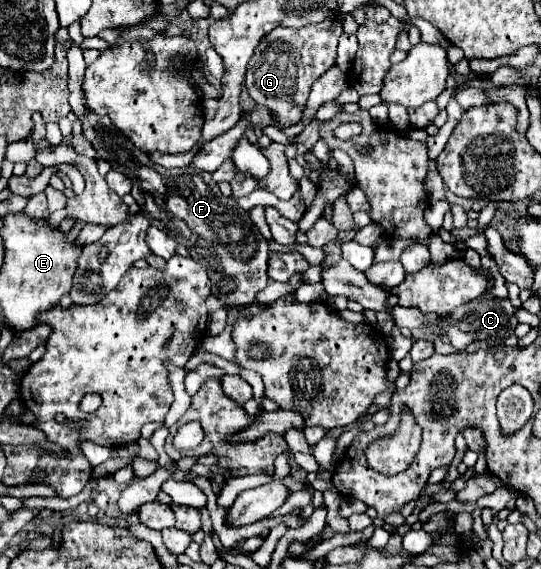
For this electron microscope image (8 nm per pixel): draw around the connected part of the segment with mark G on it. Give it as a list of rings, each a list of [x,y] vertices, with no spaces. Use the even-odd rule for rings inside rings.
[[[326,19],[318,25],[300,29],[276,27],[262,37],[254,57],[248,63],[246,89],[256,105],[270,109],[270,113],[278,117],[278,127],[292,127],[302,121],[312,83],[336,63],[336,45],[340,35],[342,23]]]

